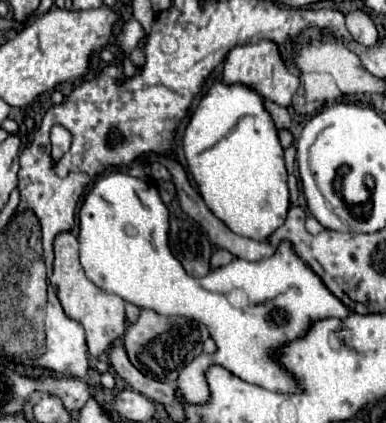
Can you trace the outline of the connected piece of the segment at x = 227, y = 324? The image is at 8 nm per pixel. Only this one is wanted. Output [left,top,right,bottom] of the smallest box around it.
[78,171,350,404]

